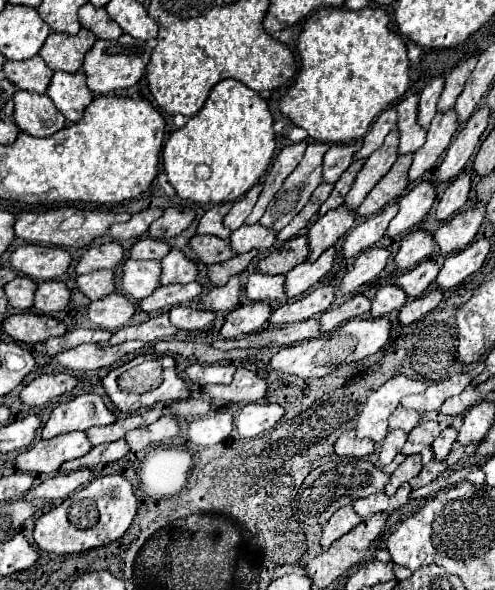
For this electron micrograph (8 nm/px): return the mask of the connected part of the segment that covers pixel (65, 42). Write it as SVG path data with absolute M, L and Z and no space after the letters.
M81 28L79 34L75 36L51 32L43 48L39 50L39 56L45 60L45 64L51 70L79 72L83 66L83 56L93 46L93 42L95 42L95 36L85 28Z

